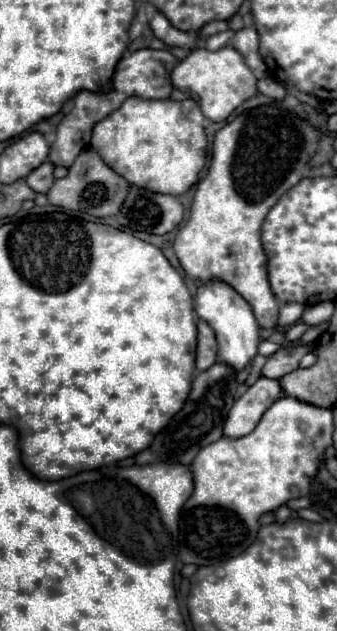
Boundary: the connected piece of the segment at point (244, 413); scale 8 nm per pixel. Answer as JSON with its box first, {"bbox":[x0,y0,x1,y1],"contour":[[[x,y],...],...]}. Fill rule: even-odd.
{"bbox":[223,378,281,438],"contour":[[[259,378],[255,384],[247,388],[247,392],[233,404],[223,434],[229,438],[247,436],[257,422],[261,420],[263,412],[279,398],[281,386],[277,380]]]}

